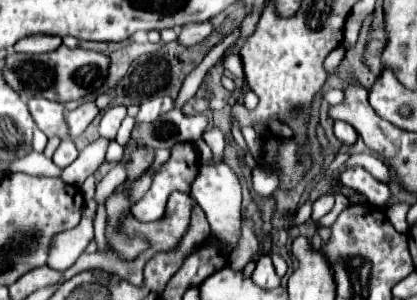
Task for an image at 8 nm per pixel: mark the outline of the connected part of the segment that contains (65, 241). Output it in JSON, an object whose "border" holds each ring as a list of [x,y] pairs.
{"border":[[[94,176],[88,178],[90,184],[84,184],[84,194],[86,201],[82,209],[82,218],[80,223],[70,230],[60,232],[52,238],[50,248],[48,248],[48,266],[64,272],[68,270],[80,256],[80,252],[86,248],[88,242],[94,236],[94,218],[96,215],[97,204],[94,200],[94,188],[96,180]]]}

